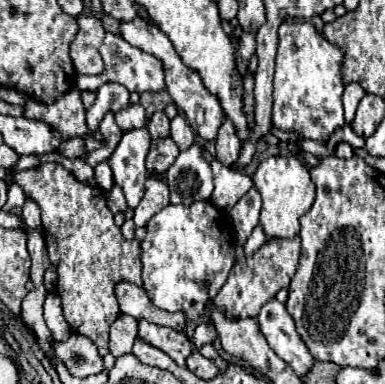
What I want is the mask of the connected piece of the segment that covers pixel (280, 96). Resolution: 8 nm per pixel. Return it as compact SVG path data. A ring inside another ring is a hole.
M281 23L273 79L273 125L281 131L295 131L303 139L329 143L333 133L345 125L341 105L345 89L341 77L343 59L343 47L329 43L313 23Z

